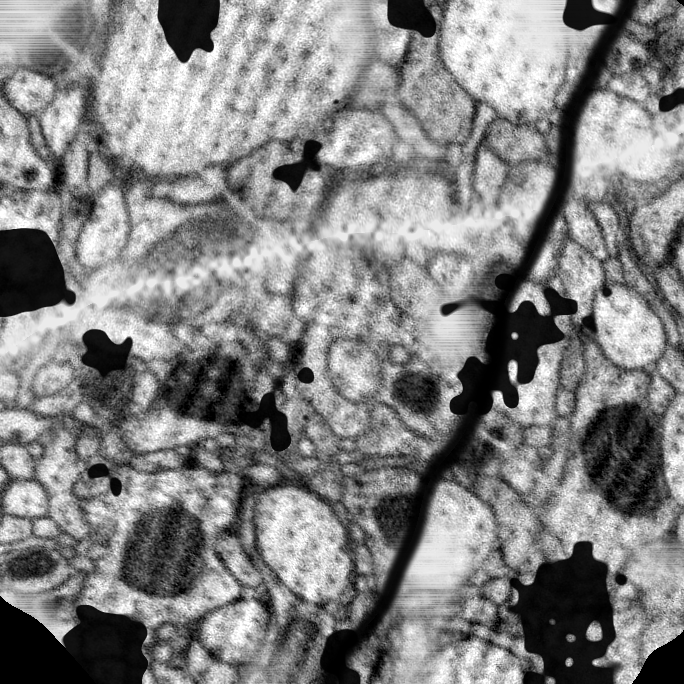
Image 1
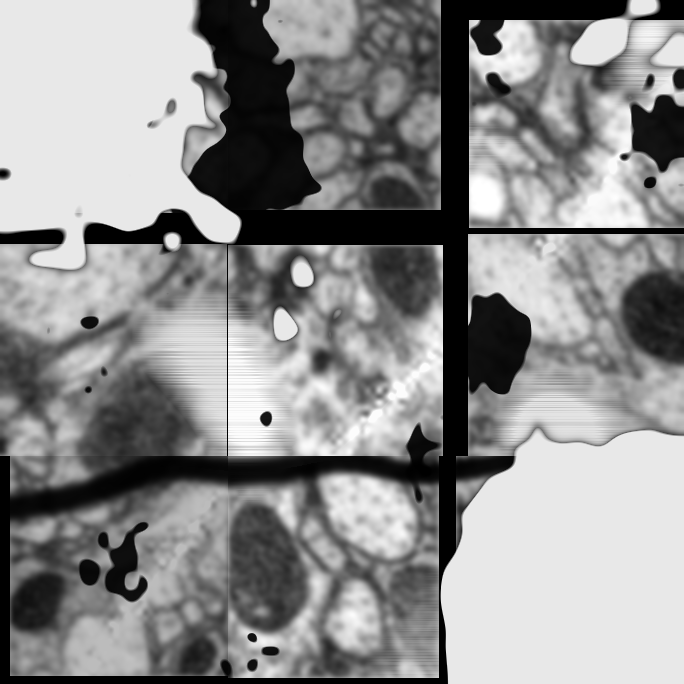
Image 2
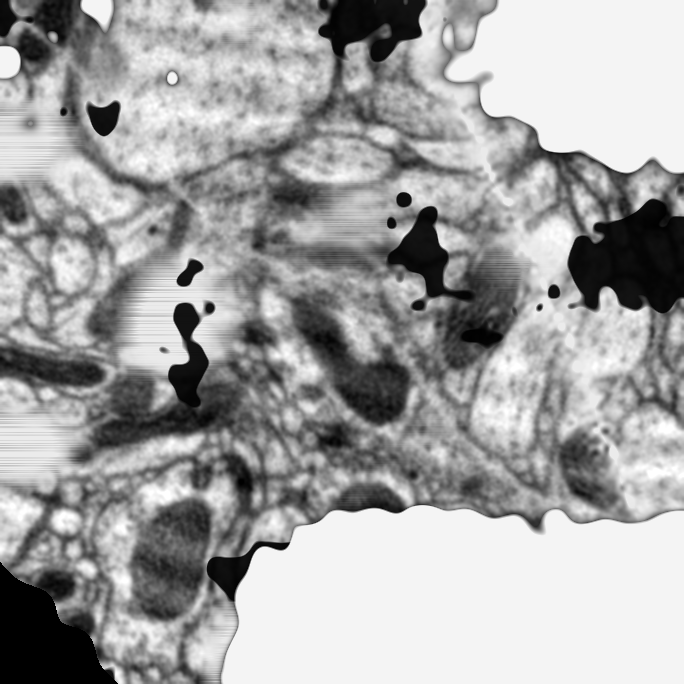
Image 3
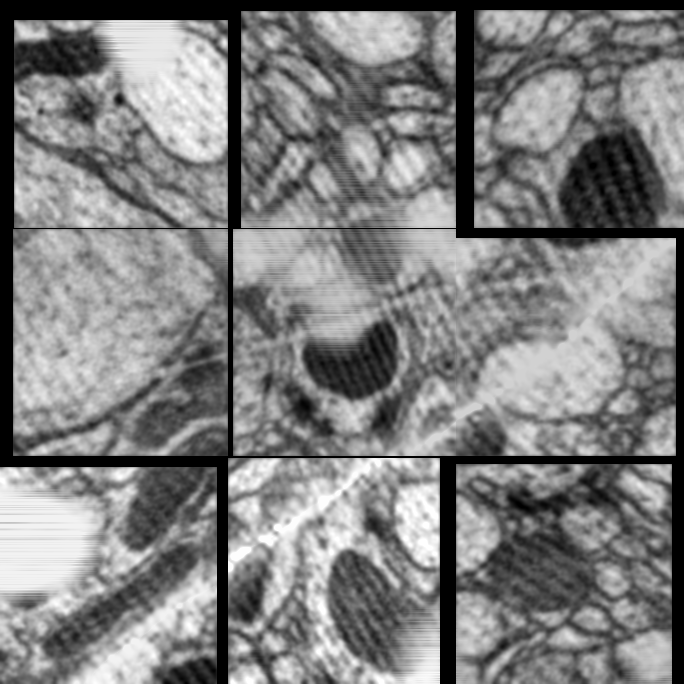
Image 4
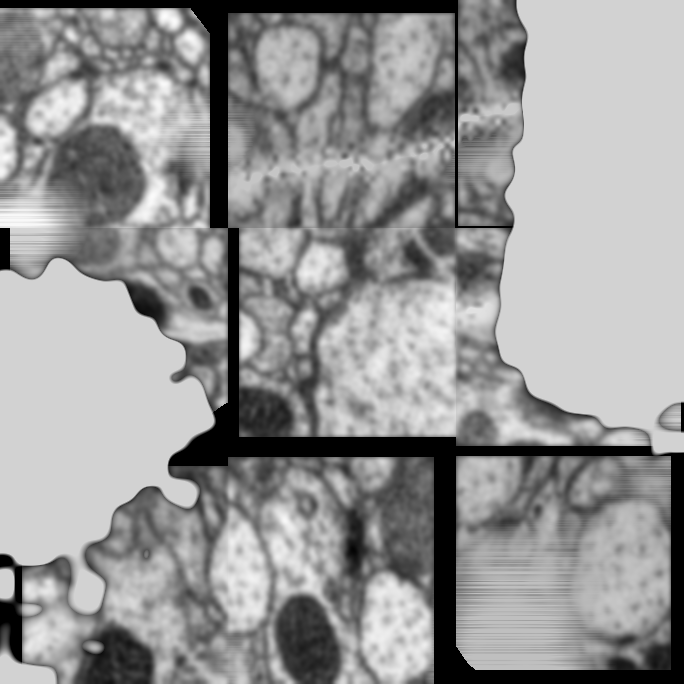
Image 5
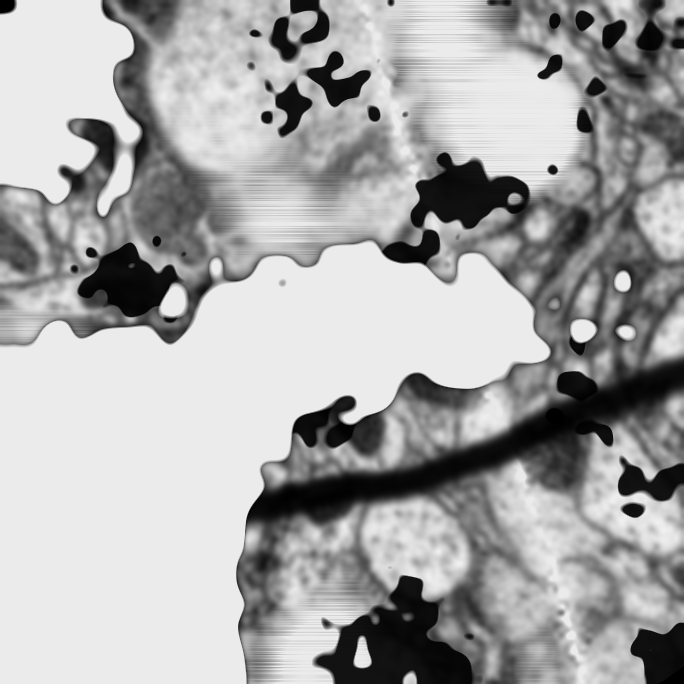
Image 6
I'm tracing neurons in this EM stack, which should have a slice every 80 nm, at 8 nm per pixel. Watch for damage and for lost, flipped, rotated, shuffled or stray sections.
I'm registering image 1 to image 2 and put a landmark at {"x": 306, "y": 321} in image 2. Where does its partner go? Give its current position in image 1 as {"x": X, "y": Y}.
{"x": 373, "y": 287}

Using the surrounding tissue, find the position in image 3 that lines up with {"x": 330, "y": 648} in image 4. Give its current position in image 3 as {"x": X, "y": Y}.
{"x": 114, "y": 539}

